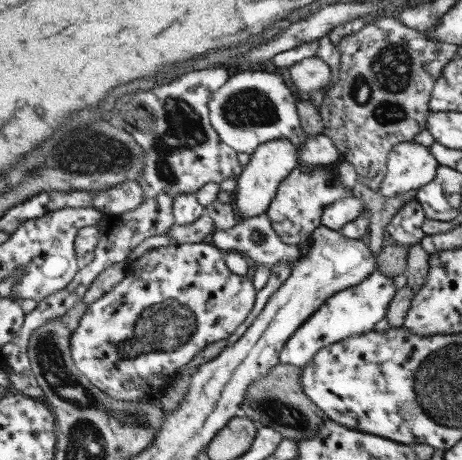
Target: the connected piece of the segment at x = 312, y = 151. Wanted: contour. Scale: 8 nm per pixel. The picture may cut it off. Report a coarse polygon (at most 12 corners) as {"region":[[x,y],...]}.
{"region":[[323,132],[297,150],[299,163],[330,165],[340,161],[340,149]]}

